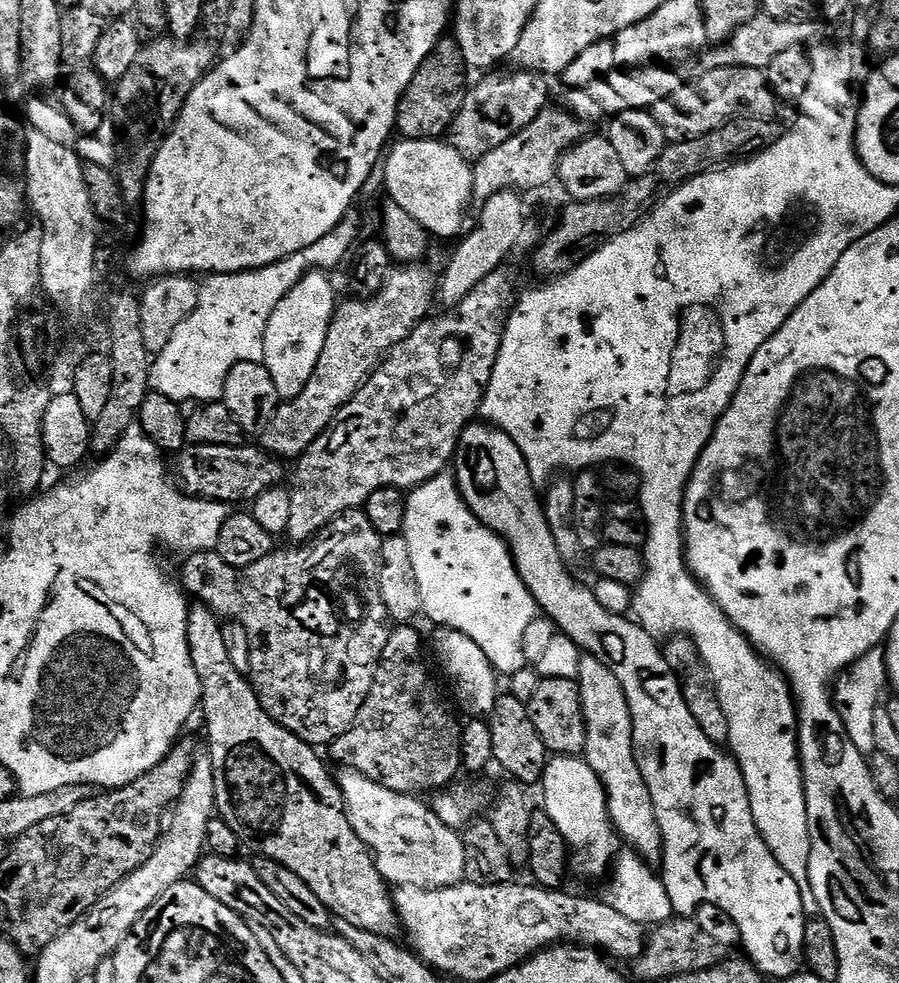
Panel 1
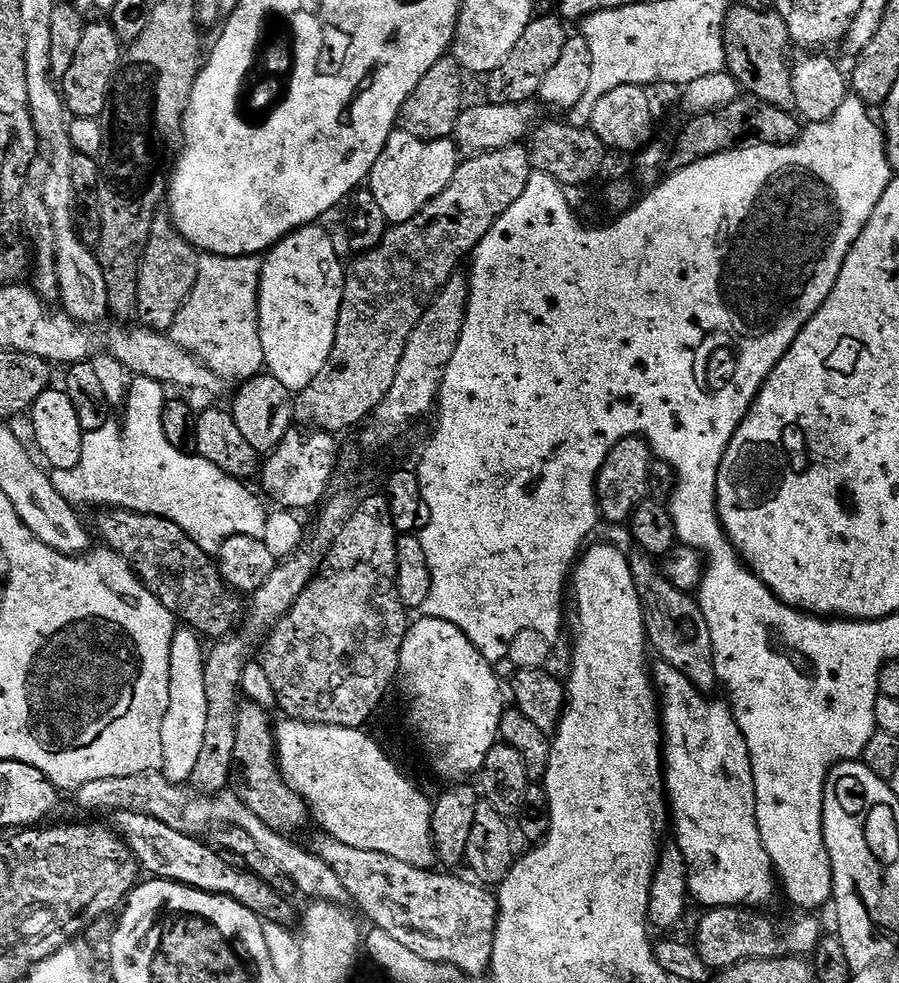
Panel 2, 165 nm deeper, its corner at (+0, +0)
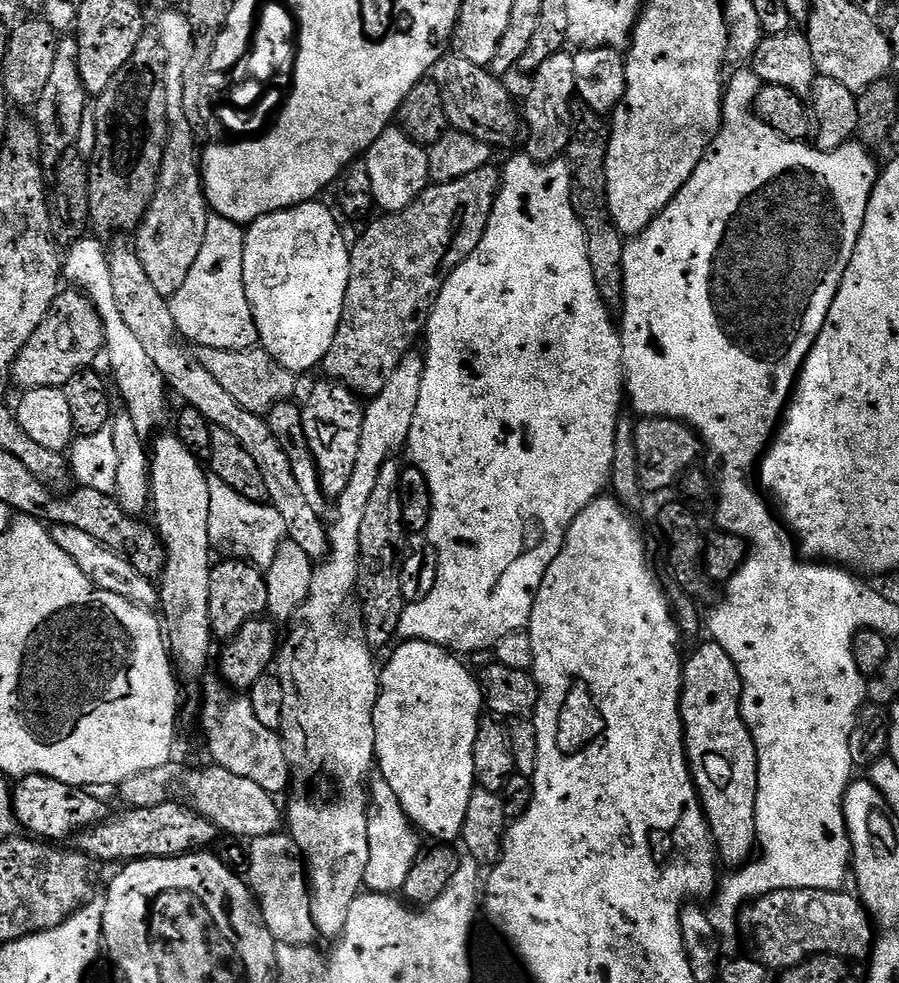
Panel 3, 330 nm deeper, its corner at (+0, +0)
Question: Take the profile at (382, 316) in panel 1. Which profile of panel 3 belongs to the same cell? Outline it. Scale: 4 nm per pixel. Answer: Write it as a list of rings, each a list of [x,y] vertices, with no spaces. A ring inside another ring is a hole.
[[[489,166],[482,170],[474,170],[474,174],[466,174],[466,178],[458,178],[454,182],[446,182],[445,184],[432,184],[424,189],[413,204],[403,208],[401,212],[389,212],[381,215],[381,220],[376,220],[360,237],[357,238],[356,244],[351,245],[350,251],[350,282],[346,290],[346,298],[344,299],[344,309],[342,310],[342,322],[338,326],[338,334],[334,338],[334,342],[330,346],[330,350],[326,354],[322,368],[328,371],[333,381],[339,382],[351,388],[353,392],[364,398],[379,396],[381,390],[386,386],[386,382],[390,378],[390,374],[394,374],[394,370],[398,370],[398,366],[402,362],[402,358],[413,351],[416,339],[421,339],[422,333],[425,331],[428,323],[428,315],[432,313],[432,304],[438,298],[438,294],[442,290],[444,280],[455,270],[458,265],[472,253],[478,246],[478,242],[482,238],[482,234],[488,225],[488,219],[492,213],[492,207],[496,201],[496,193],[500,190],[500,182],[502,172],[499,167]]]

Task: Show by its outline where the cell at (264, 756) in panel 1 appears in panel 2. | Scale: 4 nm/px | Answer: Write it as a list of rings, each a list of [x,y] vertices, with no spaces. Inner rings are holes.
[[[241,703],[236,727],[236,741],[232,751],[232,779],[230,790],[266,822],[266,826],[277,830],[304,828],[310,824],[308,805],[284,782],[277,763],[276,737],[273,725],[268,725],[268,716],[256,704]]]

